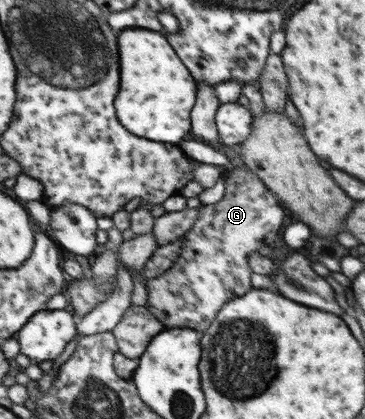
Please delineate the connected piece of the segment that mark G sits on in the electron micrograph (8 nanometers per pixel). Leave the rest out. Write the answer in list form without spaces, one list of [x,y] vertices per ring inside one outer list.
[[[229,166],[228,175],[225,178],[225,191],[222,199],[218,200],[214,204],[200,205],[198,209],[199,217],[197,218],[196,224],[190,229],[190,232],[187,232],[184,236],[185,244],[183,244],[182,255],[176,258],[174,265],[170,271],[162,274],[160,278],[148,280],[147,288],[147,307],[163,322],[163,325],[168,325],[168,327],[179,327],[179,328],[192,328],[196,331],[206,332],[206,328],[211,328],[214,323],[215,317],[218,315],[220,307],[223,306],[227,300],[236,299],[237,297],[243,296],[250,289],[250,270],[251,266],[249,264],[249,257],[256,250],[264,248],[264,246],[270,246],[272,240],[276,238],[280,226],[282,226],[282,206],[280,206],[278,197],[273,195],[266,186],[263,185],[263,182],[250,171],[246,171],[246,168],[242,167],[231,167]]]

